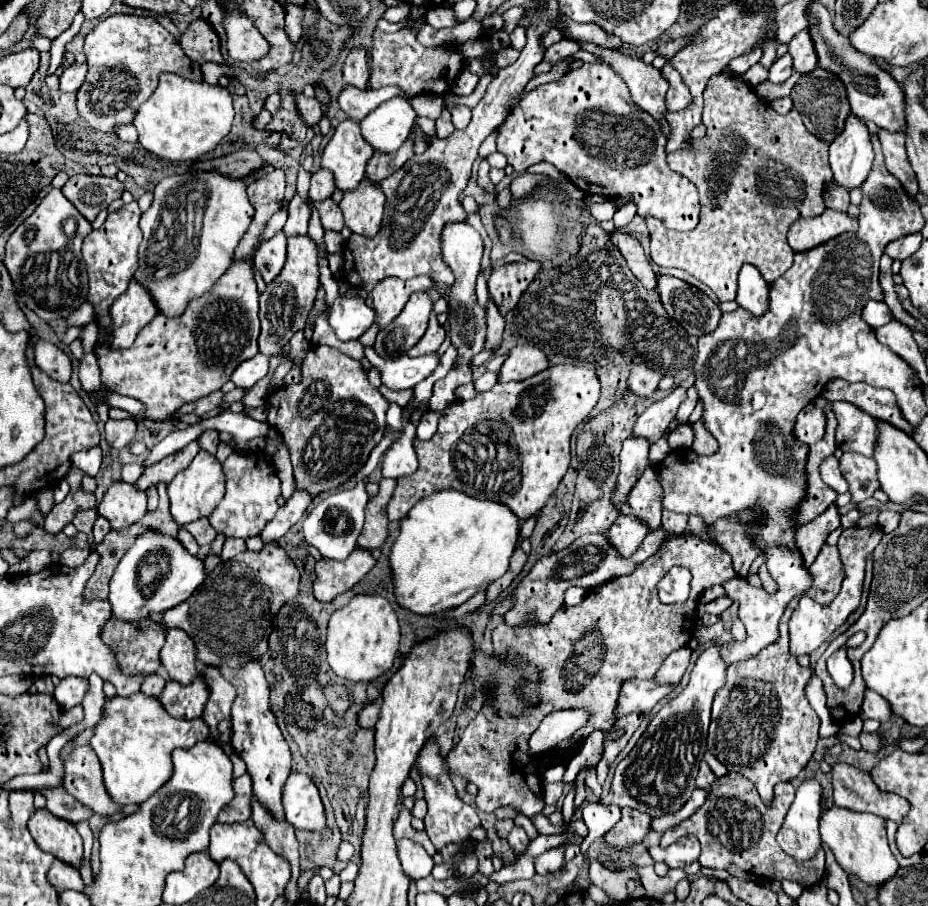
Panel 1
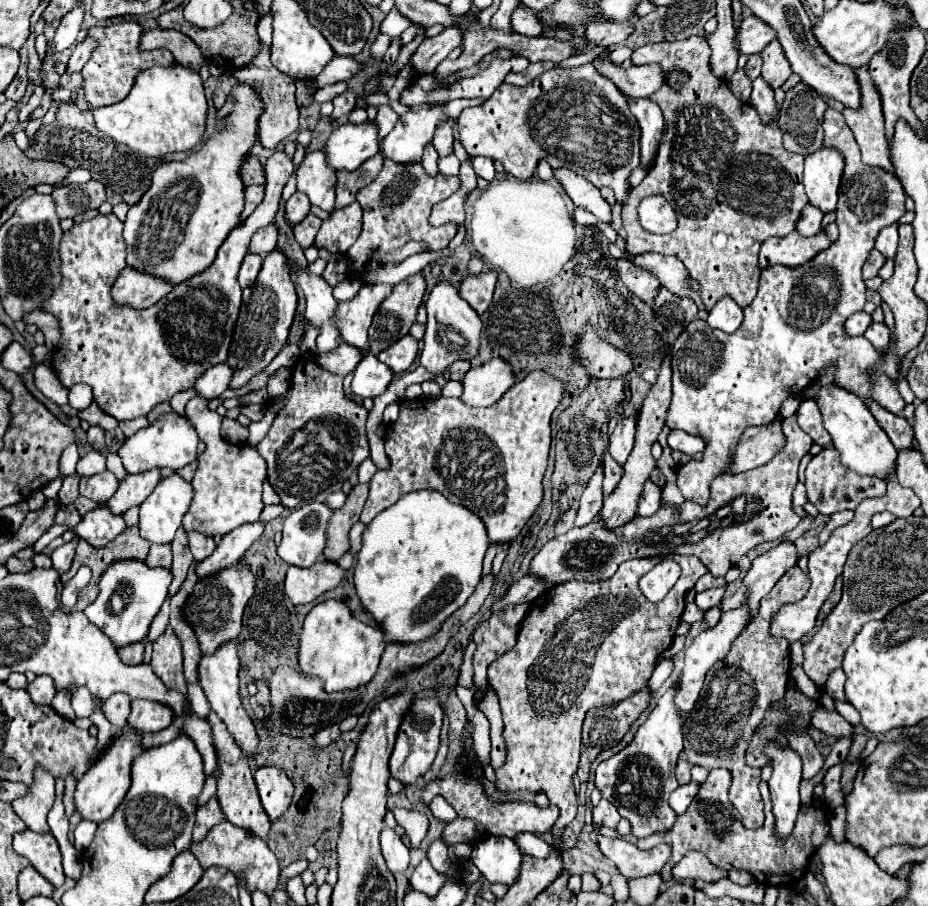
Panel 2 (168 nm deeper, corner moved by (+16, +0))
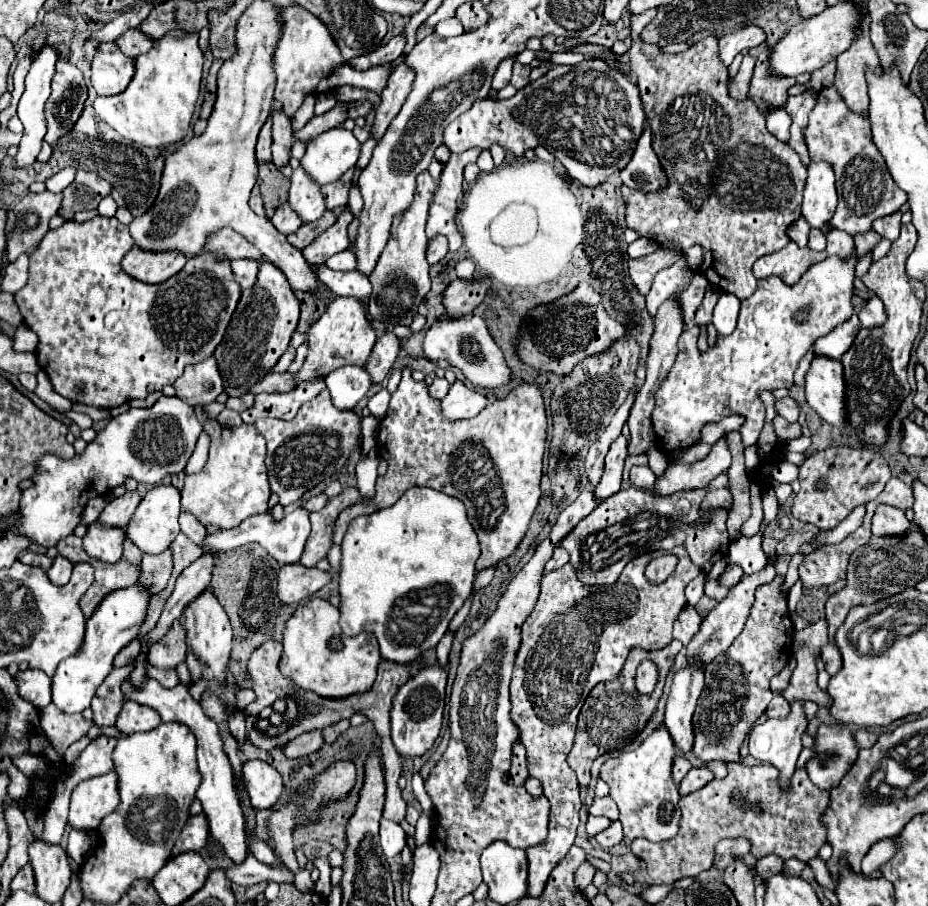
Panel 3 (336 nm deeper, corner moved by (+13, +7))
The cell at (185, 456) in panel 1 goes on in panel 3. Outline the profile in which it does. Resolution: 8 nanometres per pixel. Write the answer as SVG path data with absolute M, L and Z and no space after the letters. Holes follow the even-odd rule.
M139 490L125 492L123 496L117 496L117 498L113 498L113 500L105 506L105 510L103 510L101 516L99 516L99 522L121 528L121 526L125 526L125 524L131 520L131 516L133 516L135 508L139 506L139 502L141 502Z

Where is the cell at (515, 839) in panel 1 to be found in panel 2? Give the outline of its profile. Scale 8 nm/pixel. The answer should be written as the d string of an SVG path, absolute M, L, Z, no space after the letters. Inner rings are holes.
M488 835L488 839L480 839L472 849L470 859L490 883L502 883L510 887L520 875L522 853L508 837L496 839Z

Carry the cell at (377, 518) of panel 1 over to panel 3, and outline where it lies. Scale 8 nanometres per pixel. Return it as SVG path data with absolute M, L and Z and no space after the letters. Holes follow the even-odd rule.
M345 488L339 496L331 498L323 510L311 512L313 530L311 530L311 536L307 540L307 546L305 546L305 552L303 552L299 564L315 566L319 560L327 558L327 552L333 546L333 528L335 528L337 516L345 508L357 504L359 500L361 500L359 488Z

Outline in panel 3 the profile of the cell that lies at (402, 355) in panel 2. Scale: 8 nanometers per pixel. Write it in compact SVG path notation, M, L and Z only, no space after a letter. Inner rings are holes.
M385 332L377 340L377 344L373 346L373 352L371 352L369 360L367 360L367 370L371 374L373 384L383 382L383 378L393 368L399 352L401 352L401 340L393 332Z

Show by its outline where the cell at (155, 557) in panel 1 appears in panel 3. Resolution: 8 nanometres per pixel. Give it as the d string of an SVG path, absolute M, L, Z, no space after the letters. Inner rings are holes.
M133 584L131 588L119 588L115 592L109 592L103 602L99 604L99 610L93 612L93 616L87 620L87 632L85 632L85 646L81 652L73 658L67 658L59 664L55 676L53 676L53 704L67 712L83 712L91 698L95 696L95 690L103 684L107 674L113 670L113 658L117 652L127 646L131 640L137 638L139 628L143 620L147 618L147 604L151 600L151 592L145 584Z

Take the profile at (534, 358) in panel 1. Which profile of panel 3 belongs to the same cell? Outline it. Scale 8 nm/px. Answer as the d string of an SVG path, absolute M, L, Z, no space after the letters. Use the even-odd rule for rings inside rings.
M457 380L449 394L441 400L441 410L449 420L459 420L459 418L473 418L477 416L479 410L483 410L491 400L479 390L471 388L469 384L463 384Z

